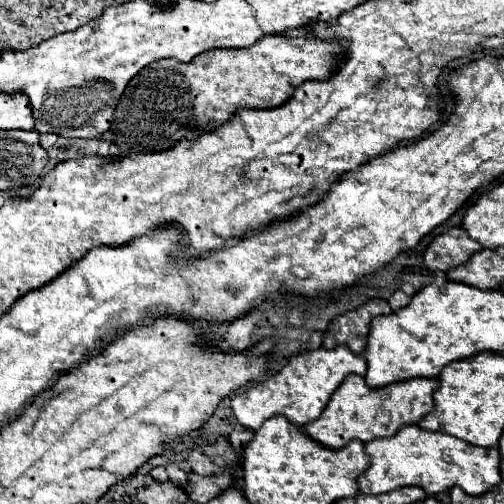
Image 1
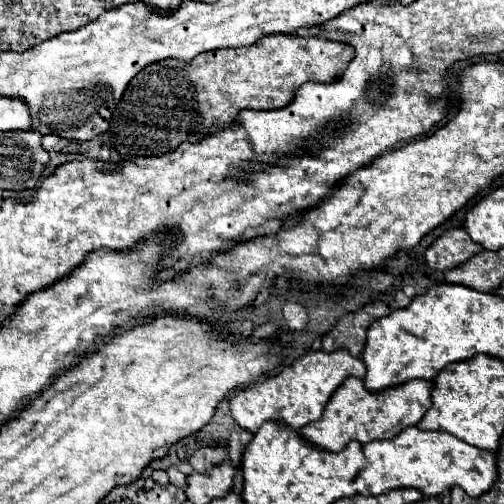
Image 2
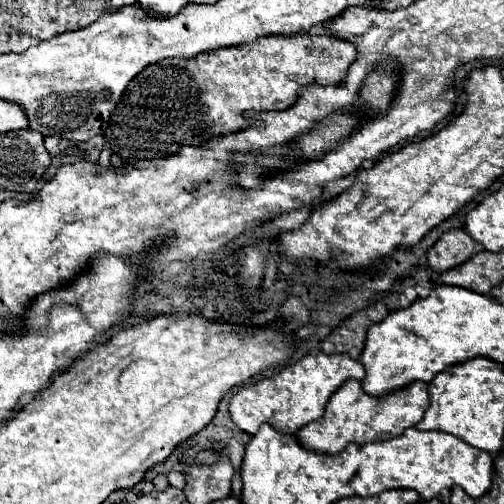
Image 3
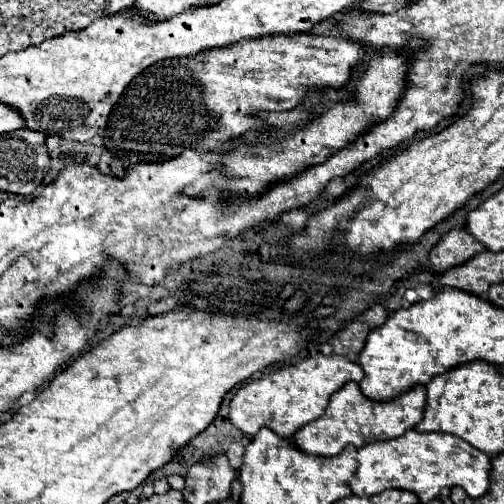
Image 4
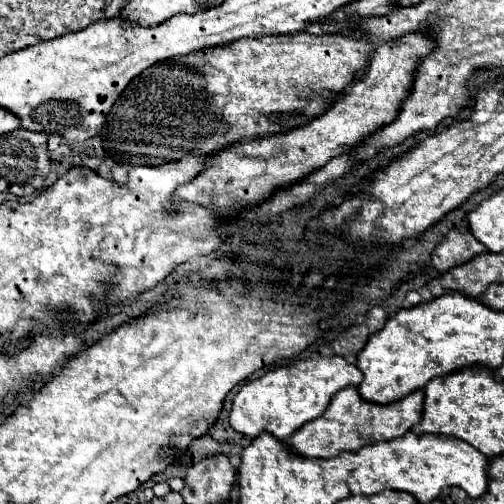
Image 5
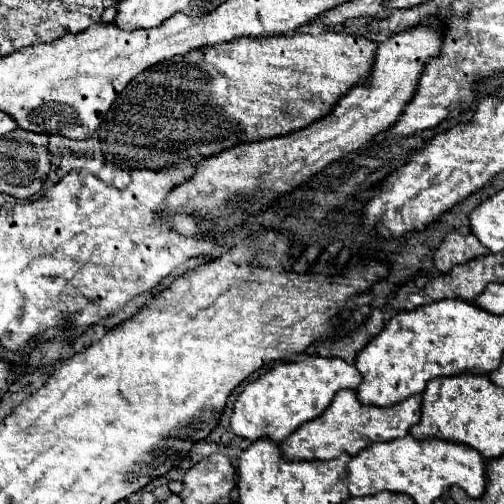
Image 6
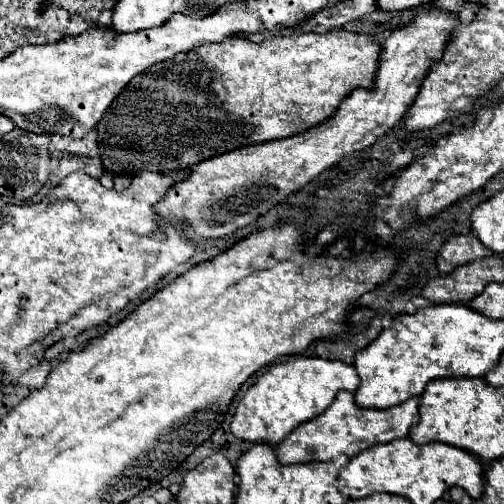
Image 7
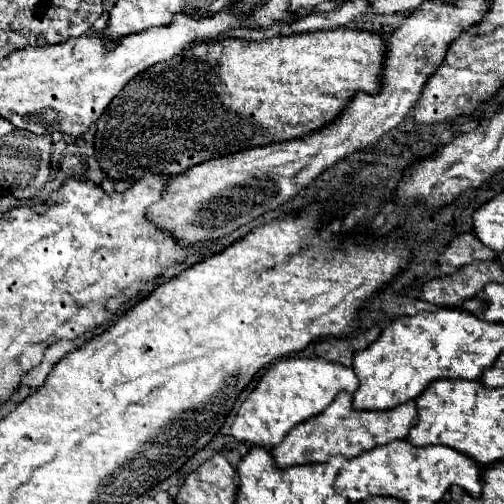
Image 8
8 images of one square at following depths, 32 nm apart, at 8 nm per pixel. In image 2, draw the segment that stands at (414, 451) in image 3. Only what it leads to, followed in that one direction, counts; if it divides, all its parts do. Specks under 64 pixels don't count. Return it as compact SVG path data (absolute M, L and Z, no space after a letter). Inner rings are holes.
M418 426L404 428L390 440L372 440L364 444L366 466L356 476L354 486L360 494L378 496L394 488L418 488L424 496L436 496L452 486L460 486L468 496L488 492L498 480L496 452L470 446L444 432L428 432Z

